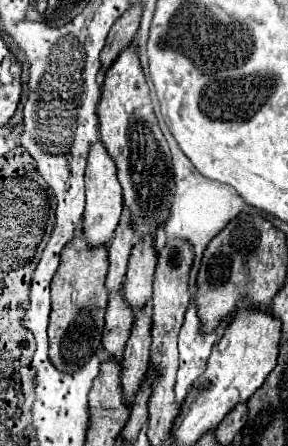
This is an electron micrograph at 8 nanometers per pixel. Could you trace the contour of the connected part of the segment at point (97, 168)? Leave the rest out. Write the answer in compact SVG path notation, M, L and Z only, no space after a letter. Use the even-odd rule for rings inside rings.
M96 141L90 147L86 163L86 211L84 211L84 235L92 247L104 245L112 239L112 233L120 221L122 213L122 189L116 177L116 165L106 153L106 147Z

